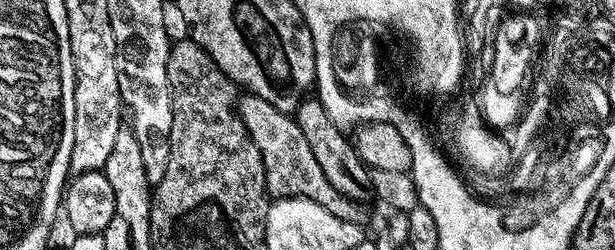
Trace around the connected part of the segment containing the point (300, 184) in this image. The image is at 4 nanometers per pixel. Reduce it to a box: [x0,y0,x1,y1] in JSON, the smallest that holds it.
[237,94,368,225]

